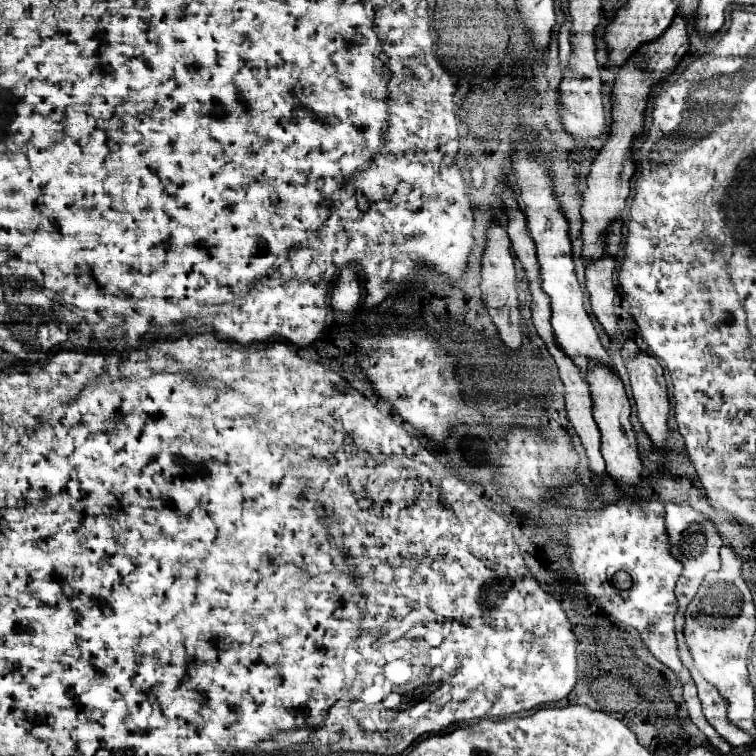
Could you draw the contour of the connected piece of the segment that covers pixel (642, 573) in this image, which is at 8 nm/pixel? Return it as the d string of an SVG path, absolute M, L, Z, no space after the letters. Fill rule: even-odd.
M620 500L620 502L612 502L606 504L602 508L602 512L598 514L586 514L579 518L571 517L567 526L568 536L566 544L569 549L566 552L566 558L569 565L566 565L566 574L574 580L578 580L588 596L594 596L608 614L612 614L618 622L628 624L632 628L636 628L640 632L642 642L648 646L648 650L654 654L656 660L660 660L666 668L670 668L678 680L682 682L682 696L690 714L690 720L698 726L700 732L704 732L704 736L708 738L708 742L720 752L720 754L730 754L730 746L716 734L716 730L712 726L708 726L704 714L702 714L702 706L700 700L696 696L696 686L694 680L690 678L688 668L682 664L680 656L678 656L678 642L676 642L676 630L674 630L674 616L678 612L678 604L676 604L676 596L674 596L674 586L678 576L682 574L682 564L678 560L674 560L668 552L668 536L666 536L666 528L664 528L664 504L660 502L630 502L630 500ZM612 564L622 564L622 568L632 576L632 588L630 590L618 590L616 586L612 586L612 582L606 576L606 568Z

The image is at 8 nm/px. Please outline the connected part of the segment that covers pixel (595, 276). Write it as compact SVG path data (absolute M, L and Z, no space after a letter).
M608 252L604 254L602 260L586 266L586 290L590 294L590 306L594 318L610 338L618 334L618 320L620 320L614 312L616 306L614 270L616 270L616 260Z

